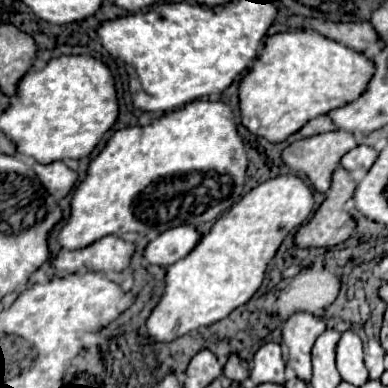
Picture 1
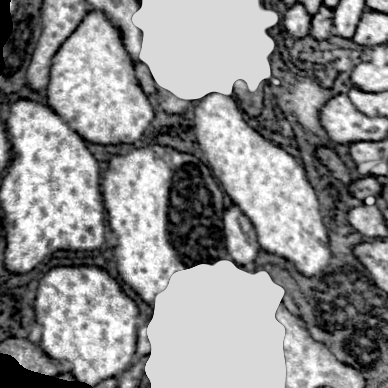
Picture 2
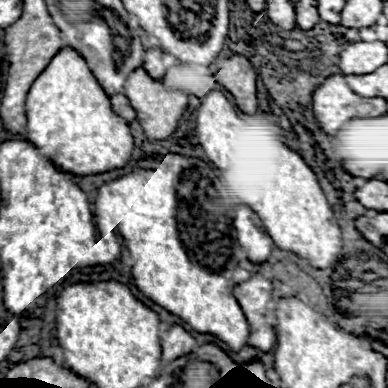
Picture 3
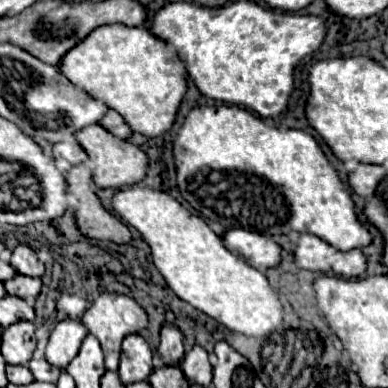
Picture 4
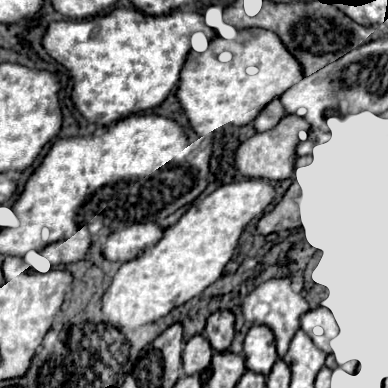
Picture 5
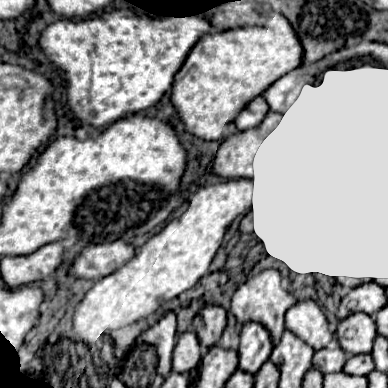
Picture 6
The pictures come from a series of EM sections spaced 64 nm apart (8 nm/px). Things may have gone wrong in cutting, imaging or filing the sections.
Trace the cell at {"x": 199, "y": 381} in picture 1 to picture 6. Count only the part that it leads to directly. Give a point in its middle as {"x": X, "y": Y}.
{"x": 187, "y": 354}

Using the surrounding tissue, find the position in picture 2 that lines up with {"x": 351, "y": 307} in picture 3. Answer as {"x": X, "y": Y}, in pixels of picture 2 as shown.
{"x": 328, "y": 332}

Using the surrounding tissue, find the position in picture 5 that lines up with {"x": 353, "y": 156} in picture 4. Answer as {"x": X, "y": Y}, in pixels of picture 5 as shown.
{"x": 24, "y": 164}

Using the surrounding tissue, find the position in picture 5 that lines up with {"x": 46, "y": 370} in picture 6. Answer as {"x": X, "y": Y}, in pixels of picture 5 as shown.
{"x": 61, "y": 353}

